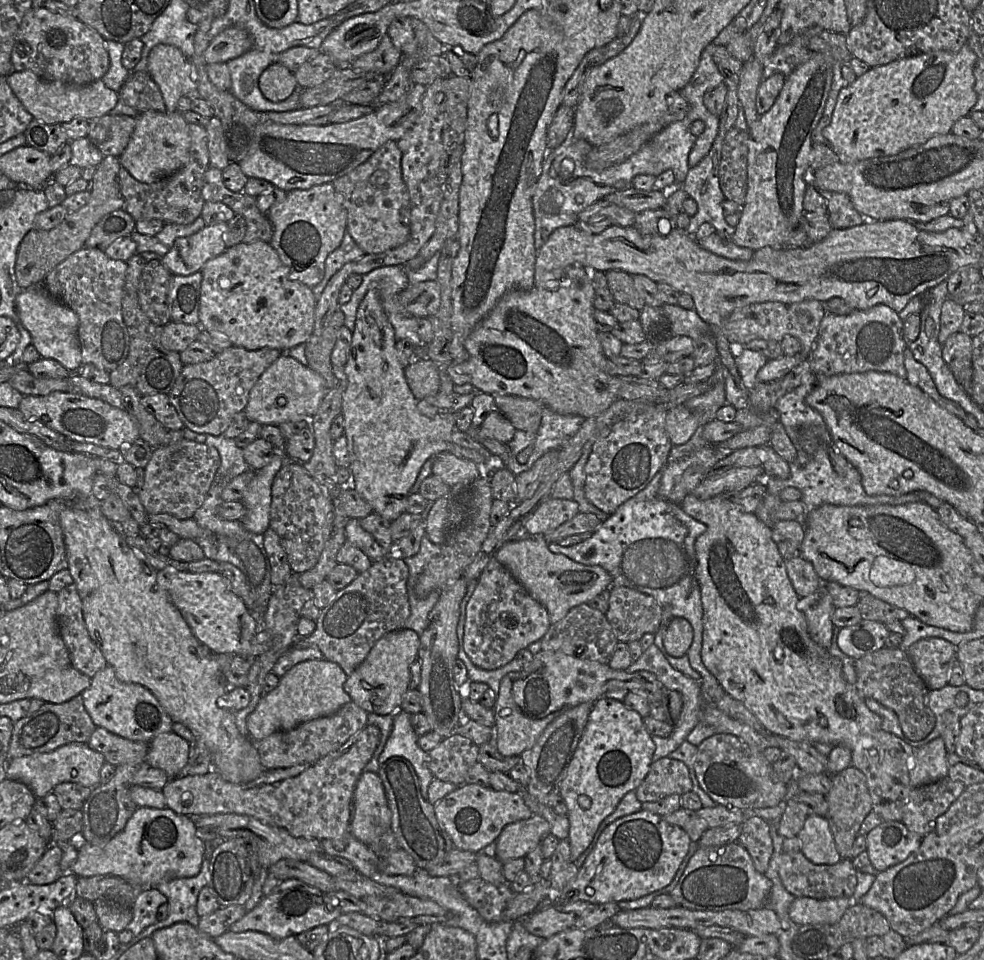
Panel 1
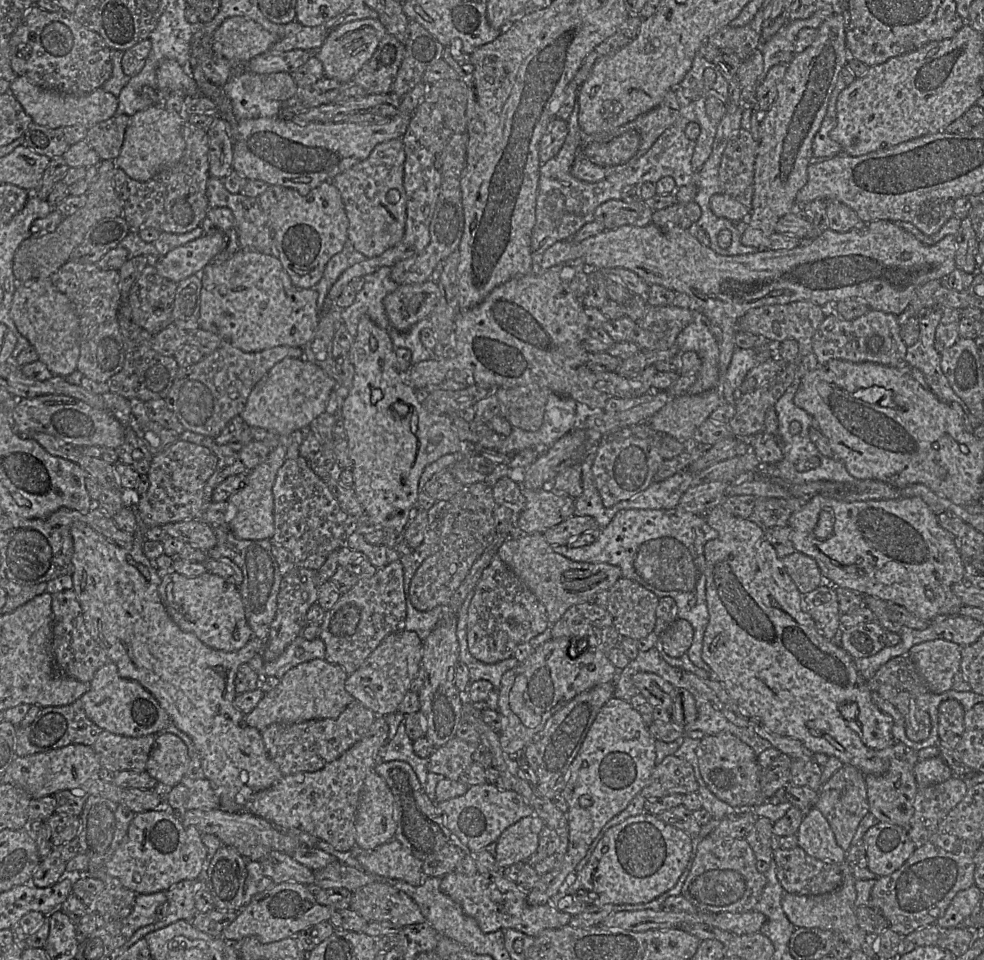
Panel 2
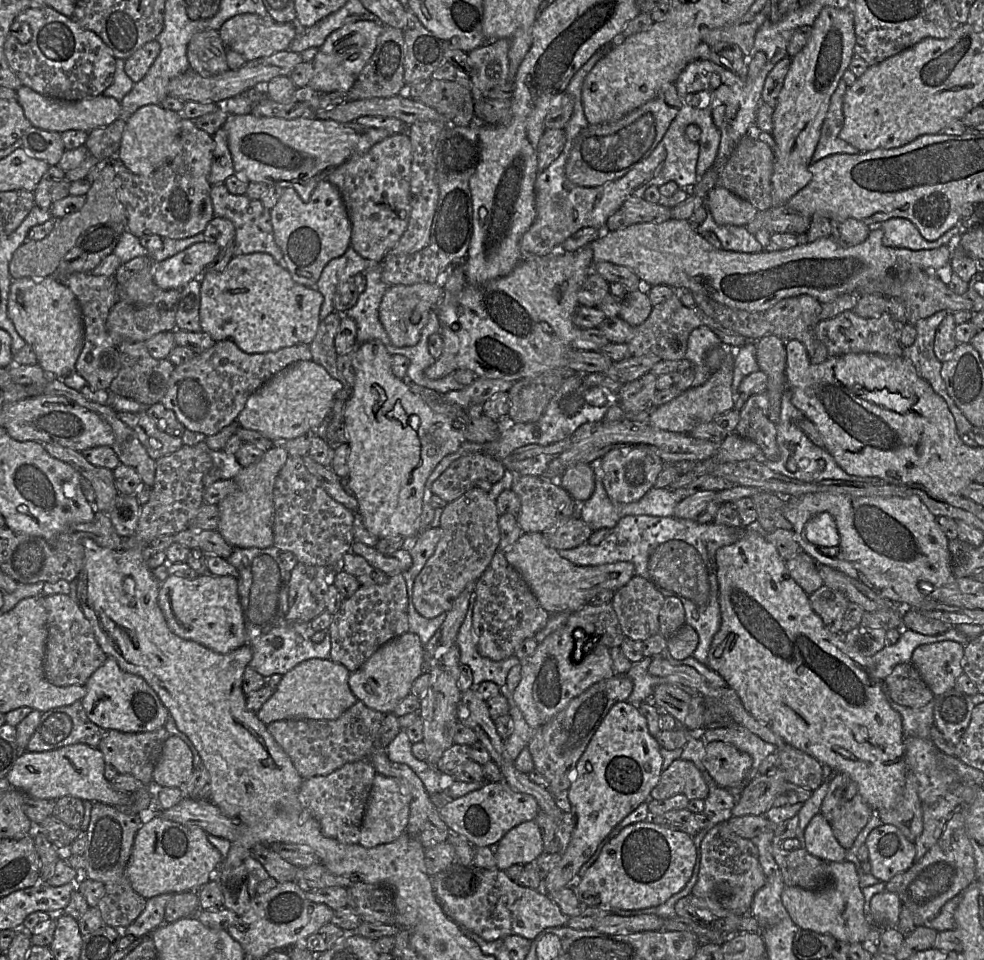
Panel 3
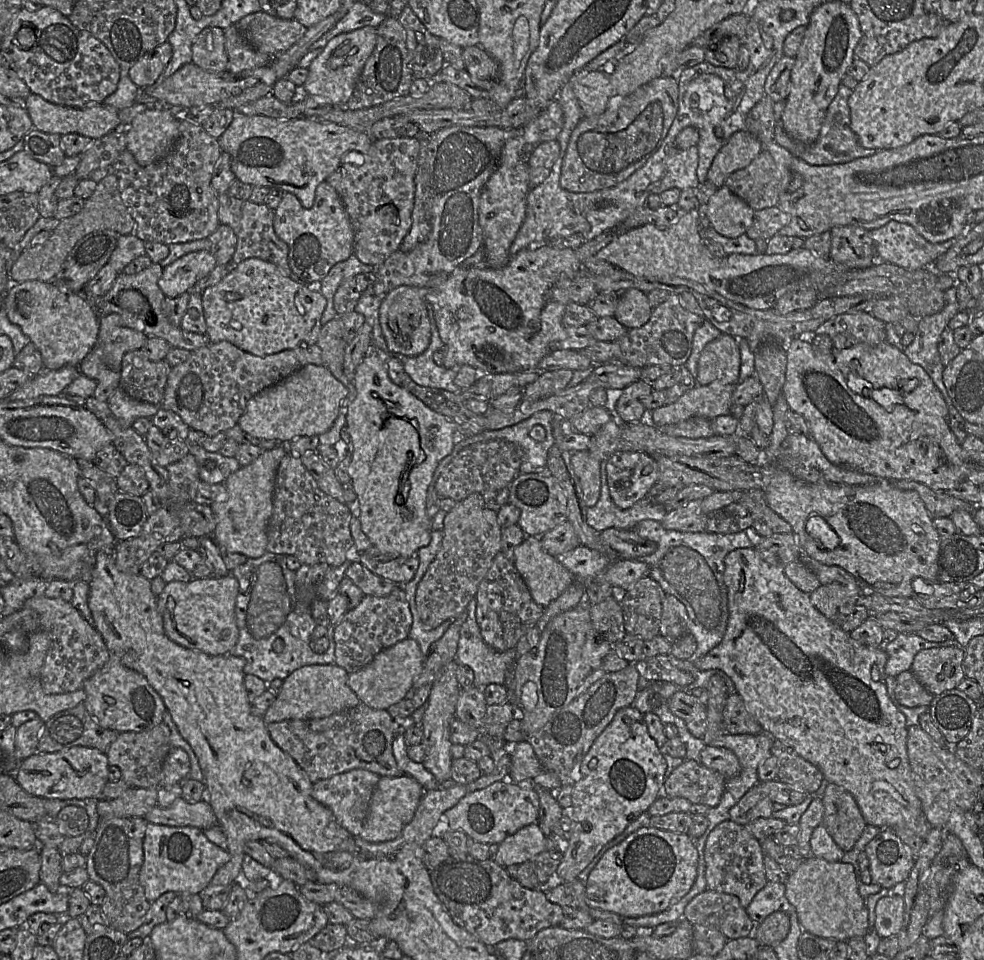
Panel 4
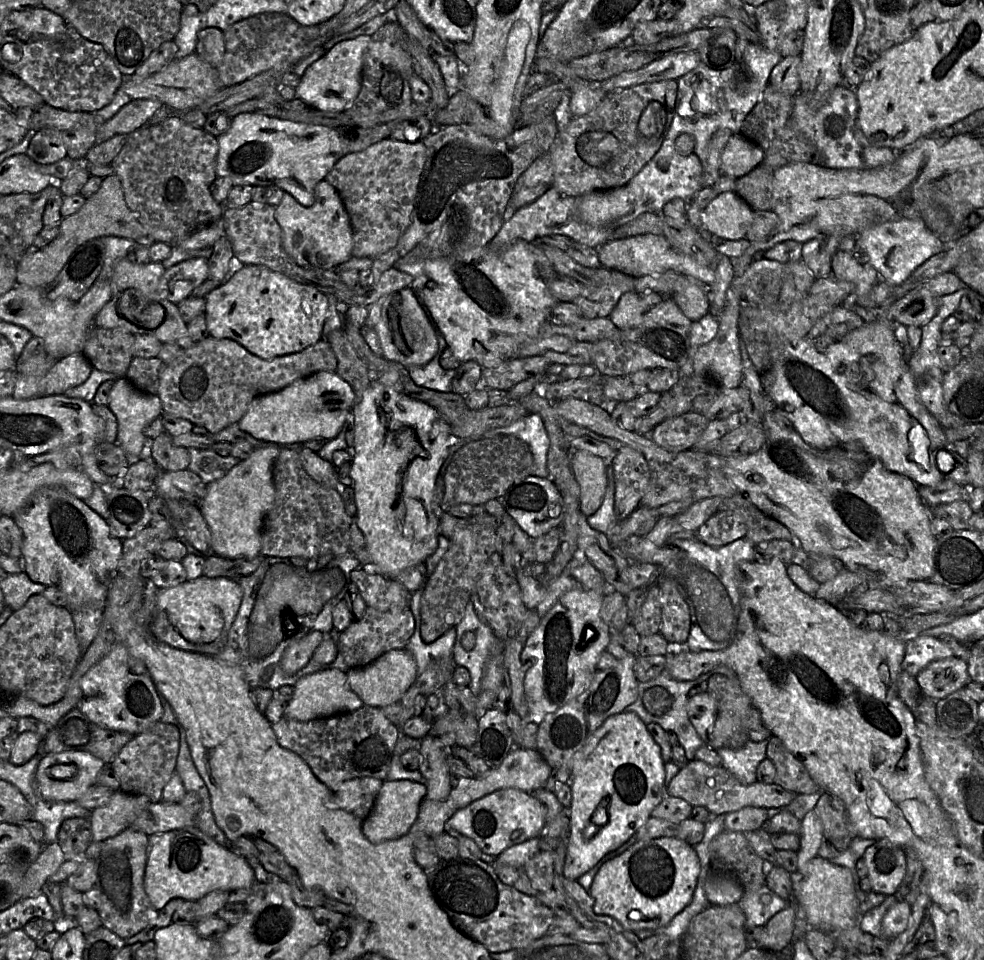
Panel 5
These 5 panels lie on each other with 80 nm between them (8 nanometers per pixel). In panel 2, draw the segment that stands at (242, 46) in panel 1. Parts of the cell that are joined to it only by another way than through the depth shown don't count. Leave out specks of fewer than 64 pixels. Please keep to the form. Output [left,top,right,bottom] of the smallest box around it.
[212,16,277,63]

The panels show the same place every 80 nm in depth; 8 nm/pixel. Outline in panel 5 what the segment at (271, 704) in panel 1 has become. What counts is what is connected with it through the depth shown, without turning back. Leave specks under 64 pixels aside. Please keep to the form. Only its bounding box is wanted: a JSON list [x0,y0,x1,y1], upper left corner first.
[284,669,364,721]

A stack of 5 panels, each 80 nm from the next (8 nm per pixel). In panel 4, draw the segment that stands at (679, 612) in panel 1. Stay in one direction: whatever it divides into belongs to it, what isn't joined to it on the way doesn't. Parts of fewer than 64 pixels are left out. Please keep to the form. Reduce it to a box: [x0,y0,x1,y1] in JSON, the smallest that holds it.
[555,520,758,658]

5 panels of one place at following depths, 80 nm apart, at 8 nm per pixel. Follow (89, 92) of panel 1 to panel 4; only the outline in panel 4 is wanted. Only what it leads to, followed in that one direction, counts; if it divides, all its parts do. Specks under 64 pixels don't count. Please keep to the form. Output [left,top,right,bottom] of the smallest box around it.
[24,93,122,140]

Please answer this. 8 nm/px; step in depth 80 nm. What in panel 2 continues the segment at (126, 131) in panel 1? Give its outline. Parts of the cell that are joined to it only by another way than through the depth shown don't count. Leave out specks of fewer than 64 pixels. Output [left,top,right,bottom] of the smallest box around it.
[85,114,130,160]

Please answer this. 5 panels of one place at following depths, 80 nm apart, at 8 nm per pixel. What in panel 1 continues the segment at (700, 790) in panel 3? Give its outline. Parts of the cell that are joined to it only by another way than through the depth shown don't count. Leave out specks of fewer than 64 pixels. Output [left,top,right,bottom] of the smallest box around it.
[635,757,692,803]

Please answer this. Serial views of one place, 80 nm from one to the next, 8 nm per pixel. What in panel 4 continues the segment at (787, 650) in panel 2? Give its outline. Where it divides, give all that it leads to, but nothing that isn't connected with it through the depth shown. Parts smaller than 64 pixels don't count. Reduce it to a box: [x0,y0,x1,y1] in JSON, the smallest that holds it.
[692,546,932,839]

